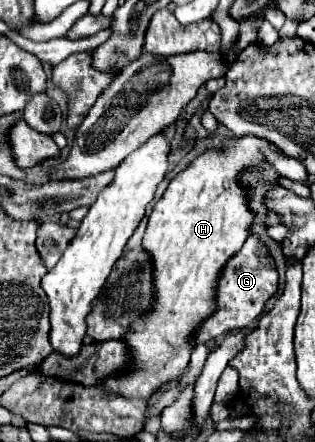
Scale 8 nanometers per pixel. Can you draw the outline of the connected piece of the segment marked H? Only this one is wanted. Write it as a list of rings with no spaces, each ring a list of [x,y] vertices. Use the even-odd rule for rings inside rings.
[[[255,136],[225,140],[221,150],[203,152],[179,172],[163,198],[155,204],[141,246],[151,254],[157,298],[153,298],[151,310],[141,314],[121,338],[127,342],[127,350],[131,350],[133,356],[131,370],[127,370],[129,374],[101,382],[105,392],[147,400],[161,386],[179,378],[187,368],[195,348],[197,326],[217,310],[215,286],[221,272],[241,250],[253,222],[245,200],[247,190],[237,184],[237,174],[265,160],[257,152],[257,148],[263,146],[269,146],[269,142]]]

